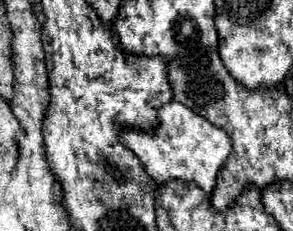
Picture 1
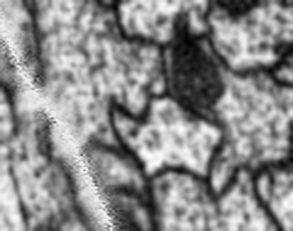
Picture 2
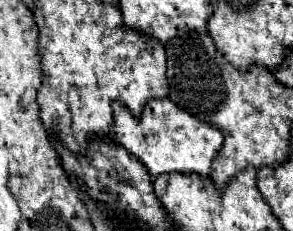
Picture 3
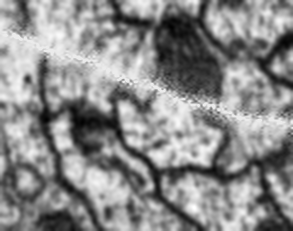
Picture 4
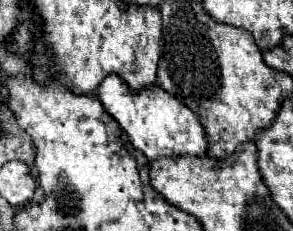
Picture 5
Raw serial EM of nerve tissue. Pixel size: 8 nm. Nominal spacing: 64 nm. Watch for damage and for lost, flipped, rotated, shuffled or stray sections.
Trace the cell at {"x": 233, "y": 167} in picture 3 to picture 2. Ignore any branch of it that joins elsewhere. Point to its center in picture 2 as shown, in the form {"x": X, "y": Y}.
{"x": 256, "y": 113}

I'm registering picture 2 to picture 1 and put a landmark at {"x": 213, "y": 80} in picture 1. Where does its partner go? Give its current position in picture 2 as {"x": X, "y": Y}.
{"x": 206, "y": 74}

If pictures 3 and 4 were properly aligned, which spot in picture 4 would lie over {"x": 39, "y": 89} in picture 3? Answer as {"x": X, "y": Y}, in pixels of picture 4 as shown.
{"x": 44, "y": 91}

